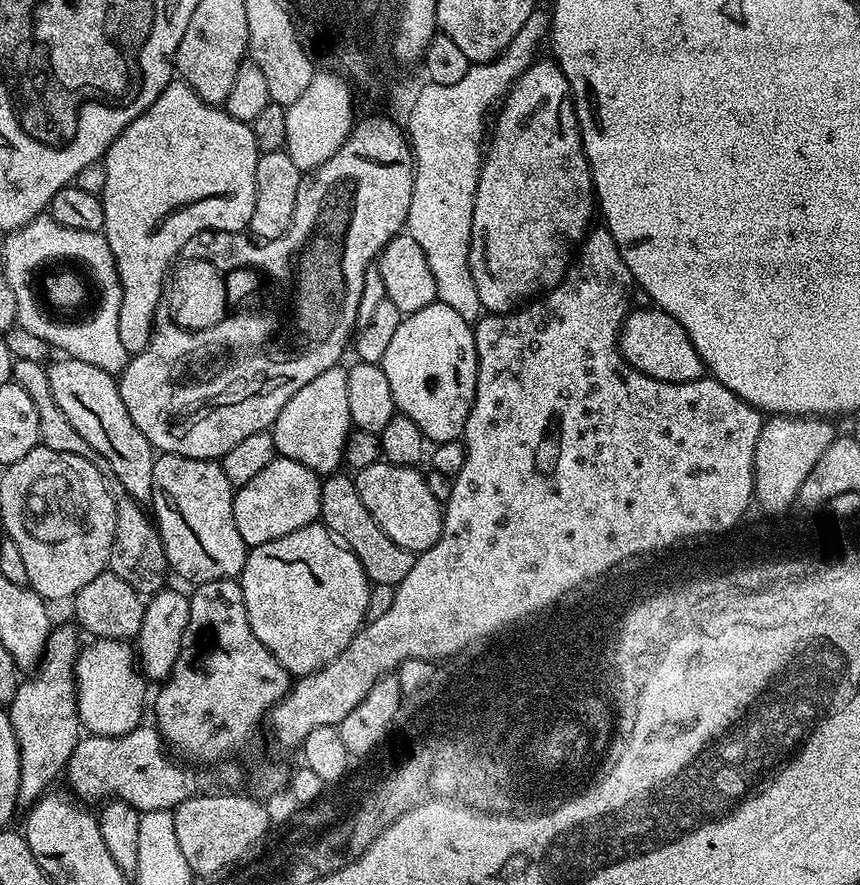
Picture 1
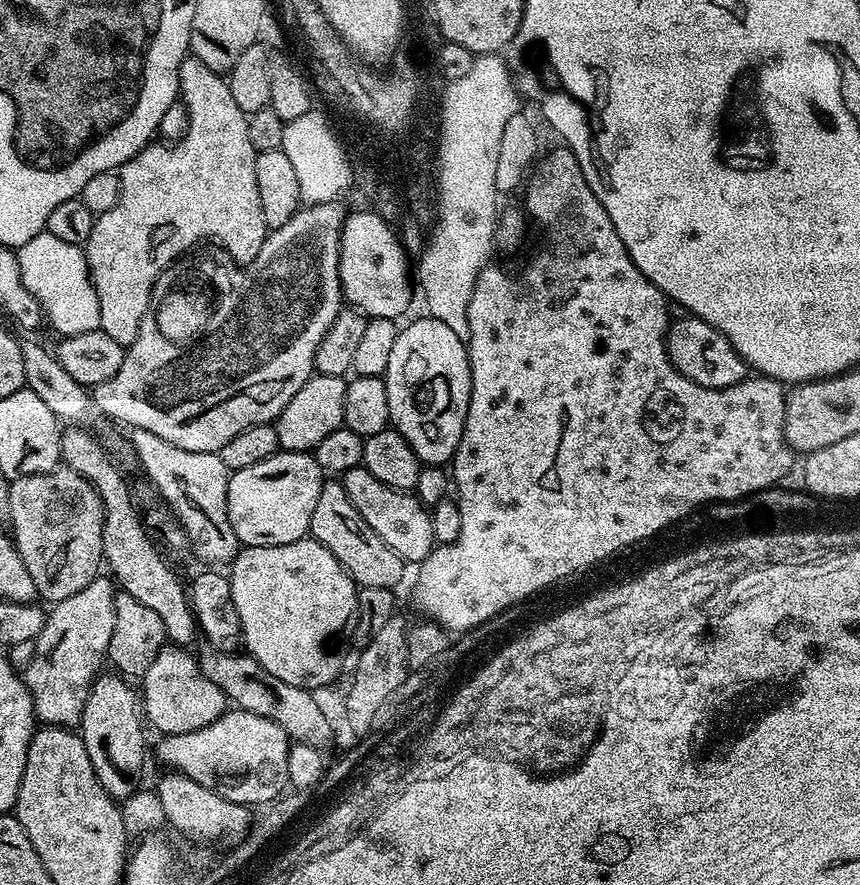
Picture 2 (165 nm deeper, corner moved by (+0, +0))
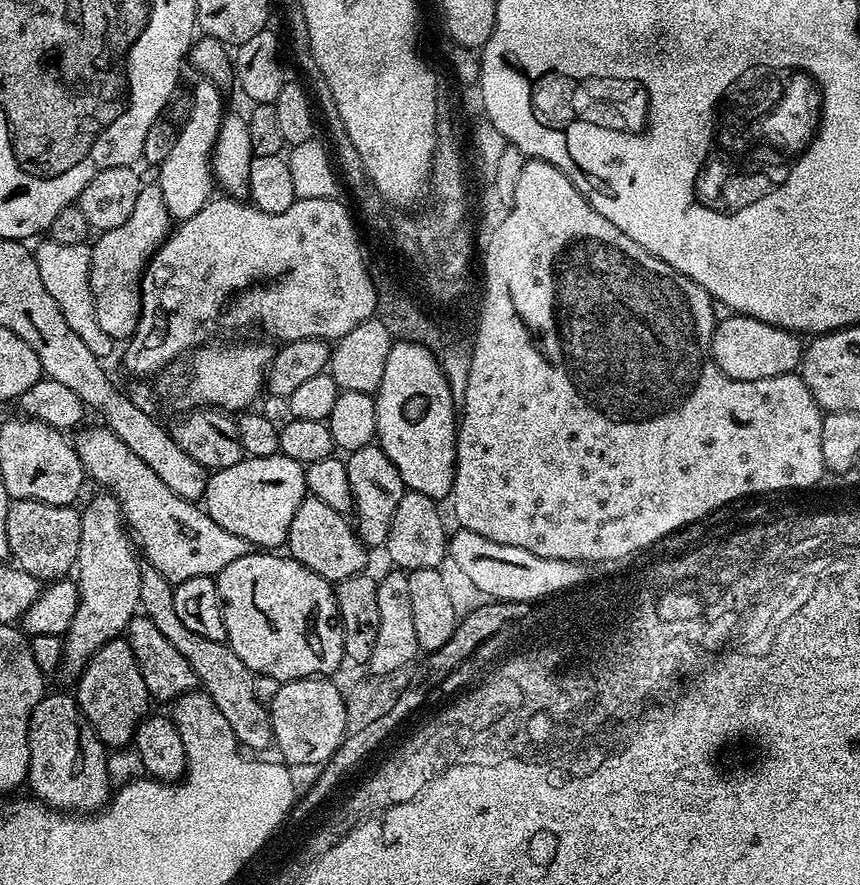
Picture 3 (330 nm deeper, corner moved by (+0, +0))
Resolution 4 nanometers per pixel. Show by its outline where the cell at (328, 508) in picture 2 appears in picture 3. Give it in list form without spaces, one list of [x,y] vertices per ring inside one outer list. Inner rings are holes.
[[[305,495],[298,506],[294,519],[290,521],[290,530],[286,541],[287,555],[293,560],[314,570],[322,578],[330,582],[339,582],[346,578],[354,578],[365,571],[368,564],[369,549],[356,533],[345,513],[333,510],[318,498]]]

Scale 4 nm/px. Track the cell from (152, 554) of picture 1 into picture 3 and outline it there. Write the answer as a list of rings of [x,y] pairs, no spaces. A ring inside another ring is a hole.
[[[141,567],[140,608],[143,615],[148,616],[150,622],[158,626],[158,631],[176,647],[178,654],[182,654],[182,658],[190,662],[190,670],[194,670],[199,687],[205,697],[211,700],[212,706],[226,717],[226,722],[230,722],[230,730],[234,730],[236,741],[245,749],[253,748],[248,750],[256,754],[260,754],[263,748],[271,749],[274,744],[272,718],[265,701],[263,704],[256,700],[257,677],[246,666],[246,662],[242,662],[242,658],[232,652],[227,643],[219,644],[202,634],[194,634],[194,630],[182,623],[182,618],[178,618],[174,610],[173,587],[166,578],[162,578],[162,574],[158,574],[158,570]]]

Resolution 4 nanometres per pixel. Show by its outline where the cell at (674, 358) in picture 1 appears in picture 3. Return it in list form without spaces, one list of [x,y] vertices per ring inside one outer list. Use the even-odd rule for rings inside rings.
[[[728,314],[721,319],[716,326],[716,332],[712,335],[712,357],[725,374],[735,380],[765,380],[781,376],[783,372],[796,372],[802,359],[802,340],[795,332],[788,332],[784,328],[775,328],[758,318]]]

